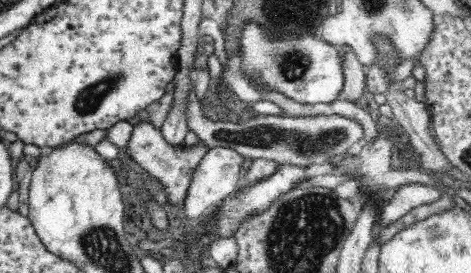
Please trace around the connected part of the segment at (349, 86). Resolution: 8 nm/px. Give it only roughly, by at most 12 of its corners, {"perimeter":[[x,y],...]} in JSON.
{"perimeter":[[342,45],[341,99],[355,104],[368,91],[368,66],[353,47]]}

